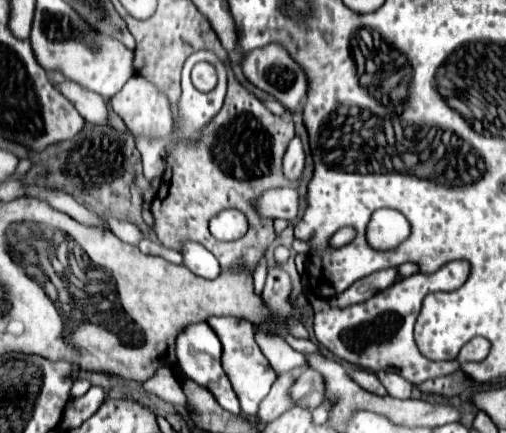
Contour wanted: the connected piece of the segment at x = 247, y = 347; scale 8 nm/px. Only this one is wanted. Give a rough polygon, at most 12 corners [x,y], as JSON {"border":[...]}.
{"border":[[209,317],[223,369],[245,417],[255,417],[277,379],[237,317]]}

